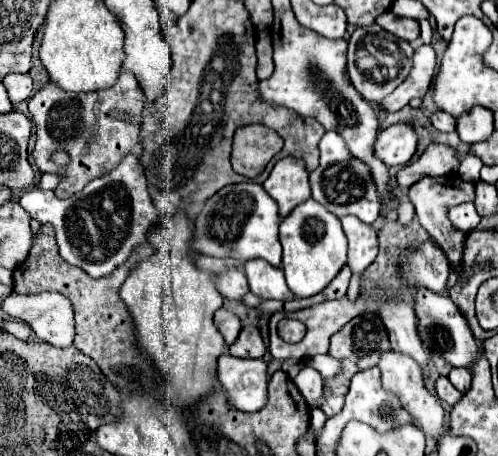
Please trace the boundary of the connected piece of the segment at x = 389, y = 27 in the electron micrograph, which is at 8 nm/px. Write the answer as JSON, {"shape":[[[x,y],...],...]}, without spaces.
{"shape":[[[384,12],[382,16],[376,18],[376,24],[380,24],[386,32],[402,38],[402,40],[408,40],[408,42],[414,42],[418,36],[420,36],[420,26],[418,26],[418,20],[414,18],[400,18],[392,12]]]}

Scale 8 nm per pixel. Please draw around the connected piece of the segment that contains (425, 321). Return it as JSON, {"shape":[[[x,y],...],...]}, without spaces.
{"shape":[[[416,288],[416,304],[414,304],[414,312],[418,318],[418,332],[422,338],[422,344],[442,356],[450,366],[460,366],[460,368],[472,368],[472,360],[476,360],[476,356],[482,356],[480,346],[476,344],[476,338],[472,336],[464,316],[460,314],[460,310],[456,308],[456,304],[442,294],[436,294],[428,288]]]}

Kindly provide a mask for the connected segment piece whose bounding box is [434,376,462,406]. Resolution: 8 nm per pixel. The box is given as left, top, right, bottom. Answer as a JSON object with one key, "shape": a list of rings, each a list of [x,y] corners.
{"shape":[[[440,376],[440,378],[434,382],[434,390],[436,390],[438,398],[444,400],[444,402],[448,402],[450,406],[454,406],[454,404],[460,400],[460,396],[462,396],[462,394],[450,384],[450,380],[448,380],[446,376]]]}

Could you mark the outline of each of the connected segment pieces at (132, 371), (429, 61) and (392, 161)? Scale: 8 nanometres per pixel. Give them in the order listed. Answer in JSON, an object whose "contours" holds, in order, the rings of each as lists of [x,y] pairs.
{"contours":[[[[44,224],[40,234],[34,238],[34,244],[30,248],[28,258],[24,260],[24,264],[18,266],[22,269],[14,272],[14,292],[48,292],[48,290],[54,290],[54,292],[64,294],[72,302],[74,314],[76,314],[74,346],[82,354],[90,356],[100,366],[104,376],[122,394],[148,396],[148,394],[154,394],[156,386],[160,384],[160,376],[158,376],[154,364],[148,362],[148,356],[142,356],[140,348],[136,346],[134,322],[130,318],[126,304],[122,304],[120,296],[118,296],[120,284],[126,280],[132,266],[136,266],[136,252],[138,252],[138,262],[142,262],[154,254],[154,250],[152,250],[152,246],[148,246],[148,242],[138,244],[134,248],[132,256],[120,268],[116,268],[116,272],[96,280],[96,278],[90,278],[84,270],[68,264],[60,256],[58,246],[56,246],[54,228]]],[[[418,46],[414,50],[412,58],[412,70],[408,78],[384,100],[378,102],[378,106],[386,112],[396,112],[404,108],[412,98],[424,98],[424,94],[430,90],[436,76],[436,54],[432,46]]],[[[392,124],[378,132],[374,150],[386,166],[404,166],[416,152],[418,136],[410,124]]]]}

